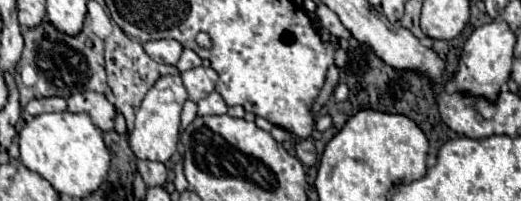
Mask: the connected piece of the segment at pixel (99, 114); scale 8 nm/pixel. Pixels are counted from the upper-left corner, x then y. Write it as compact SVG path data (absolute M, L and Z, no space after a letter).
M83 91L83 93L75 93L67 99L69 111L71 113L81 113L87 111L93 119L93 123L101 129L101 131L109 131L113 129L113 119L115 119L115 107L107 101L107 97L103 93L97 91Z

